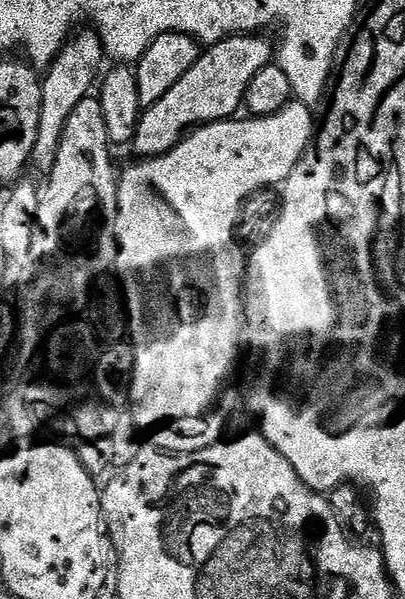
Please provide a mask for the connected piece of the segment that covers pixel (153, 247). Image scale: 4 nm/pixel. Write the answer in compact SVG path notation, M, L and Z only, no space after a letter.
M291 102L283 110L270 116L252 118L230 118L218 124L206 124L189 133L178 142L173 149L162 156L141 158L138 164L129 164L120 169L117 182L117 258L115 272L123 289L123 299L127 305L127 332L135 352L135 368L133 384L130 386L129 404L134 424L138 429L153 435L152 447L170 454L198 452L210 448L222 439L221 431L225 428L225 420L217 413L217 403L225 392L225 383L233 376L233 367L241 356L241 336L246 335L245 302L243 299L243 281L247 267L247 257L237 256L237 248L233 248L233 240L229 240L229 228L233 228L233 215L243 211L247 194L260 188L267 188L268 180L277 180L284 185L285 179L295 170L301 155L308 150L315 136L315 120L310 105Z

